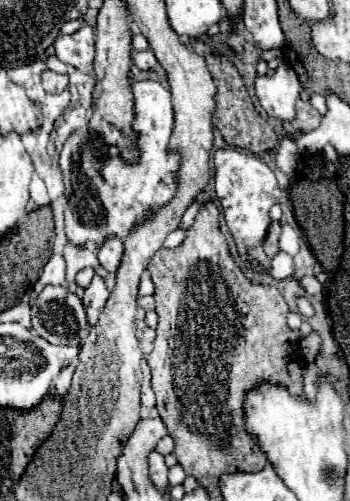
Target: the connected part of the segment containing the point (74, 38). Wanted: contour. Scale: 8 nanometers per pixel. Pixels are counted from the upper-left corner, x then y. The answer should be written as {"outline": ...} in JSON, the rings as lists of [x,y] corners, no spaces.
{"outline":[[[84,23],[76,33],[60,35],[56,39],[56,57],[82,73],[92,73],[92,43],[94,29],[88,23]]]}

